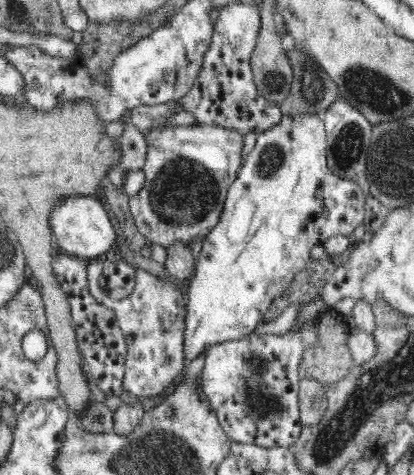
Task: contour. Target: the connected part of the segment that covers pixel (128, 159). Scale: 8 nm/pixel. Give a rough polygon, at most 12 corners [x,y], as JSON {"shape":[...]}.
{"shape":[[131,120],[123,124],[122,163],[108,172],[123,189],[125,170],[143,169],[147,146]]}

